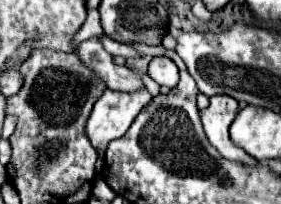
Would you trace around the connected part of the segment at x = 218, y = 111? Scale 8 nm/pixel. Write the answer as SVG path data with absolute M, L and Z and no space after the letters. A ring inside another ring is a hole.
M210 99L210 107L200 111L204 133L224 159L246 167L260 167L260 161L250 157L244 149L236 147L228 137L228 127L234 121L236 111L238 111L236 99Z

